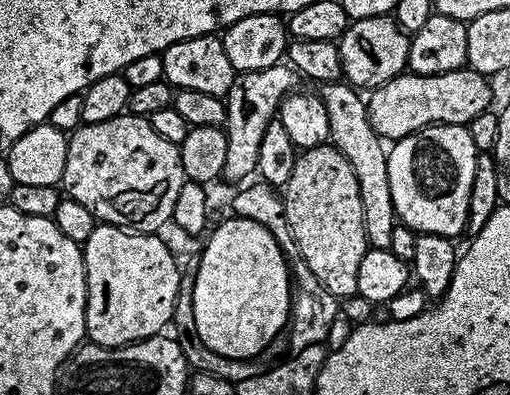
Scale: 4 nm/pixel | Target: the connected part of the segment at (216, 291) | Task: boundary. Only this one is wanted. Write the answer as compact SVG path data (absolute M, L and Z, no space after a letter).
M234 215L228 216L228 221L223 221L215 230L210 230L211 238L207 241L207 246L203 249L203 258L199 261L199 270L195 273L195 286L191 289L191 297L189 304L193 307L193 319L197 319L197 335L201 335L201 339L213 351L217 351L226 357L237 357L240 359L258 358L258 353L278 335L284 332L285 326L288 324L291 315L291 300L293 298L293 281L289 276L289 261L285 256L283 249L277 243L277 239L268 229L261 223L257 223L253 219L245 219Z

